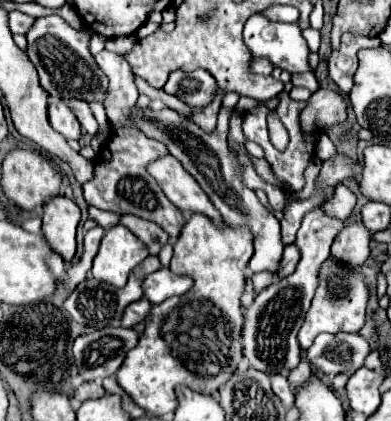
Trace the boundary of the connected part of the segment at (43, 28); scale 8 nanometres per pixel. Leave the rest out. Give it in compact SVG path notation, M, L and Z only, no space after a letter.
M44 16L36 18L34 28L26 34L28 38L28 56L38 70L40 86L58 100L84 100L84 102L100 102L104 104L108 92L108 78L96 64L90 52L90 32L74 30L60 16Z

